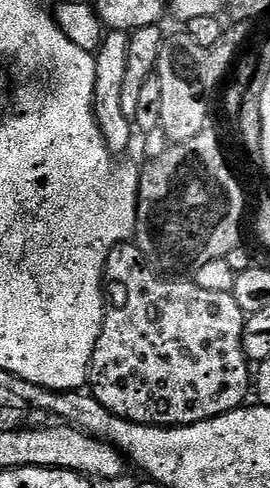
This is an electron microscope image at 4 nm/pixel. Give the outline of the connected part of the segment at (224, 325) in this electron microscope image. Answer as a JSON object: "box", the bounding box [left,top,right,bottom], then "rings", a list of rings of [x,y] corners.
{"box":[88,242,252,428],"rings":[[[133,242],[117,244],[111,250],[106,259],[106,267],[102,269],[102,283],[106,313],[100,330],[100,338],[96,342],[96,350],[92,354],[88,377],[88,388],[89,391],[94,391],[93,403],[97,407],[106,408],[112,414],[129,420],[135,426],[183,428],[185,424],[204,422],[223,416],[226,412],[234,412],[247,403],[246,395],[249,392],[251,395],[252,392],[252,364],[246,359],[246,351],[242,349],[242,331],[246,325],[247,313],[240,310],[240,302],[236,302],[233,292],[200,290],[200,286],[196,286],[190,278],[163,278],[153,267],[144,263],[142,251]]]}

